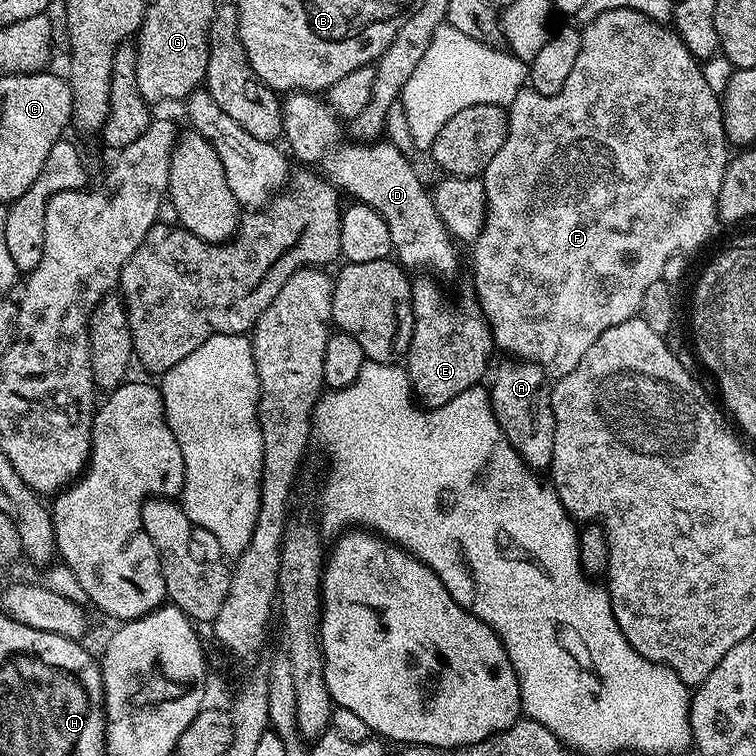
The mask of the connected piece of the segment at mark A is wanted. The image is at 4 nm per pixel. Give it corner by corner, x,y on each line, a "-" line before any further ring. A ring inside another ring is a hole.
531,362
504,364
491,377
492,409
502,426
504,437
514,446
516,453
533,470
551,469
554,454
554,410
552,384
544,369

